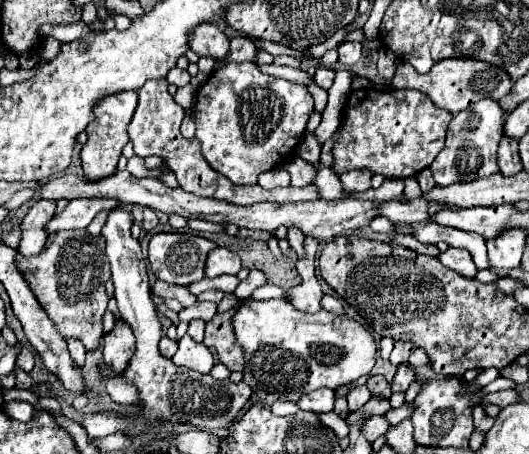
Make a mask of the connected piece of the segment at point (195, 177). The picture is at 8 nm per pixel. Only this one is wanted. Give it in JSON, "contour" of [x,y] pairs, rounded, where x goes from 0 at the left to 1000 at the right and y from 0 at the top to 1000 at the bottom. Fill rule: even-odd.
{"contour":[[[276,181],[276,189],[268,189],[268,198],[261,203],[261,238],[253,247],[253,260],[242,278],[242,295],[246,308],[253,317],[253,335],[265,348],[280,348],[280,344],[302,344],[310,352],[310,361],[333,383],[333,396],[340,405],[344,419],[359,423],[359,427],[374,427],[374,432],[393,432],[393,436],[408,436],[408,441],[427,441],[435,449],[450,449],[450,454],[469,454],[480,445],[567,445],[567,441],[597,441],[601,423],[597,410],[575,410],[575,414],[514,414],[514,419],[499,419],[488,405],[476,410],[450,410],[439,405],[435,396],[427,396],[420,383],[412,383],[408,374],[397,370],[397,361],[386,352],[382,335],[378,335],[378,313],[371,304],[352,308],[340,295],[340,269],[348,260],[348,238],[336,233],[329,225],[329,216],[318,203],[318,181]]]}

